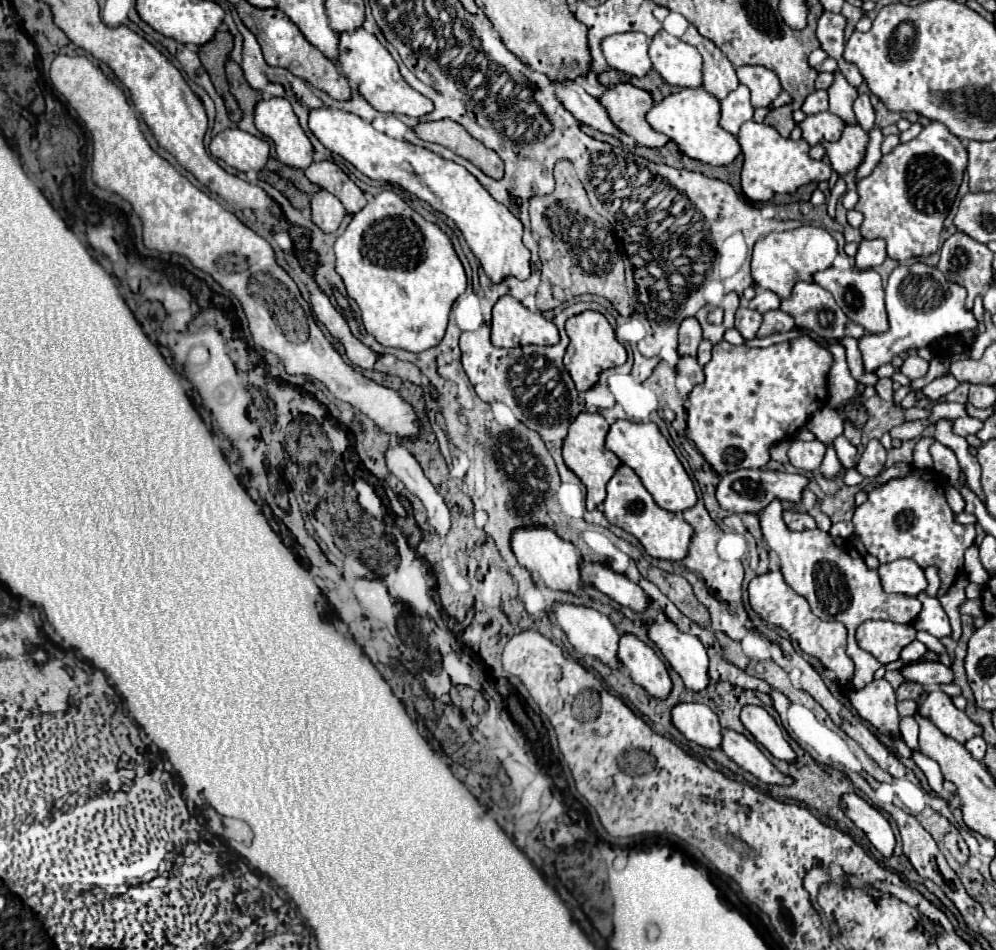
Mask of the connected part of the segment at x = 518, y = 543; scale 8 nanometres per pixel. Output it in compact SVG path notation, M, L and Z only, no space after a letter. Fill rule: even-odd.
M539 526L539 528L519 528L519 530L515 530L513 538L511 538L511 548L513 548L519 564L523 568L527 568L531 574L539 576L549 590L563 590L563 592L571 592L571 594L581 594L581 590L583 590L583 582L581 582L581 562L583 562L583 558L571 542L561 540L549 528Z

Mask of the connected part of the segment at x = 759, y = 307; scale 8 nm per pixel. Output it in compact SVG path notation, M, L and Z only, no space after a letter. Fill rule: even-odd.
M759 290L757 296L749 302L749 308L765 314L769 310L779 310L779 300L781 298L775 296L775 292L771 292L771 290Z

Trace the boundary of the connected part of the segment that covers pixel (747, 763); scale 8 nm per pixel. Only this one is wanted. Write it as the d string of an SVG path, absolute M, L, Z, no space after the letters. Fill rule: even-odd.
M723 730L723 744L721 748L725 754L737 762L743 770L751 772L755 778L759 778L765 784L777 784L777 786L791 786L793 778L781 774L767 758L765 754L757 748L755 742L747 740L743 734Z

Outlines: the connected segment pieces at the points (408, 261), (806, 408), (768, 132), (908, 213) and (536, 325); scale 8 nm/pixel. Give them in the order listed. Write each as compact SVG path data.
M395 192L377 194L359 214L353 216L347 230L335 242L337 274L343 278L347 294L359 304L365 330L383 346L407 352L423 352L437 346L447 328L449 312L459 294L467 288L467 276L451 240L433 222L427 222Z
M797 336L769 348L733 346L725 340L713 346L713 358L705 366L705 382L697 384L689 394L687 438L691 438L705 460L717 474L735 472L741 468L763 468L769 462L769 448L775 442L791 440L809 416L823 408L827 396L827 376L833 364L833 354L811 336Z
M747 120L739 130L739 144L745 156L741 170L741 186L745 196L753 202L771 200L775 194L793 194L803 184L829 180L833 172L829 164L813 160L809 156L811 146L803 138L801 140L783 138L775 128L763 122L759 124L755 120Z
M927 124L917 138L883 154L873 172L857 180L859 202L855 210L865 216L865 222L859 228L861 236L885 240L889 258L899 262L935 254L940 250L943 220L957 196L965 166L965 144L953 136L945 124Z
M503 296L503 298L499 298L499 302L493 308L491 342L497 348L517 348L517 346L527 346L527 344L551 346L551 344L559 342L559 330L551 320L543 318L541 312L531 312L521 302L517 302L513 296Z

